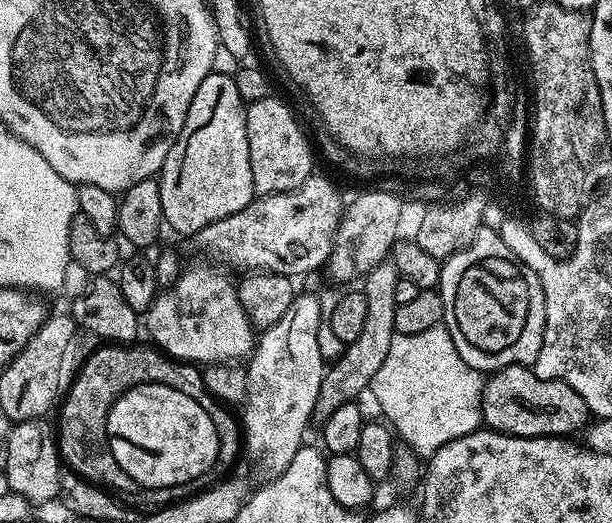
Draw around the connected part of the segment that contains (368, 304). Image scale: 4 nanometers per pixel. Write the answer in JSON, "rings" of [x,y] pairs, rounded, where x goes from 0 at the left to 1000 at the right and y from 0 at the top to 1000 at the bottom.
{"rings":[[[637,497],[618,501],[592,533],[590,560],[596,566],[596,620],[583,650],[559,663],[560,679],[547,694],[533,702],[525,727],[525,750],[518,750],[513,797],[526,803],[544,795],[557,772],[582,767],[587,751],[605,740],[609,719],[623,704],[629,681],[636,681],[636,658],[645,646],[645,589],[649,585],[649,535],[652,522]]]}

